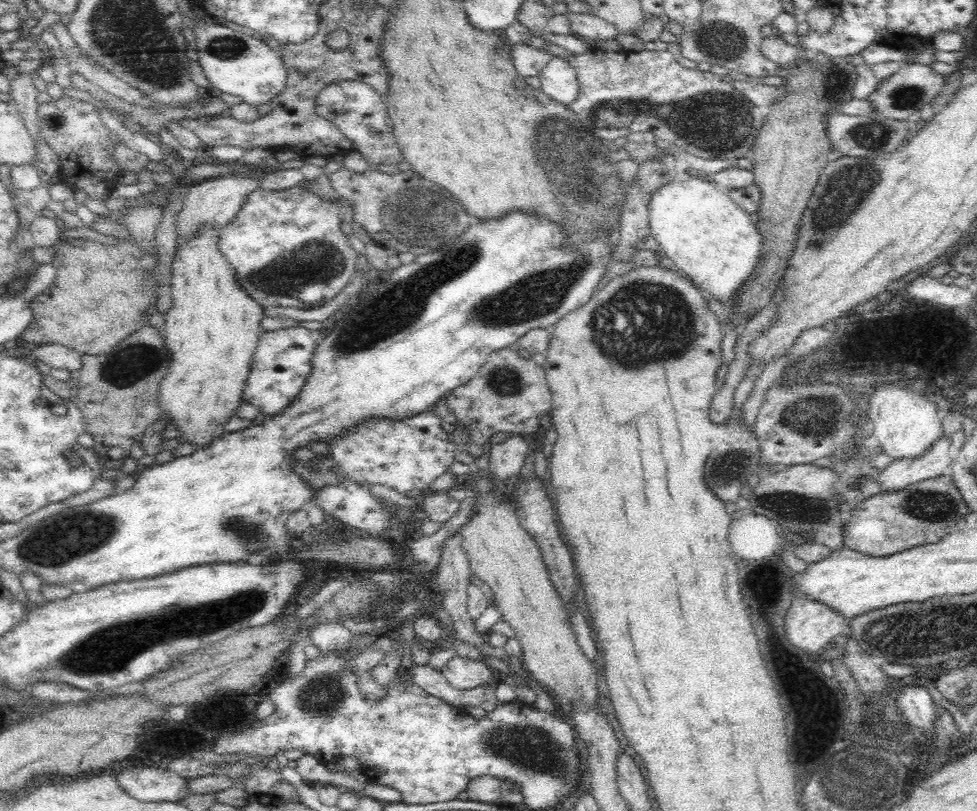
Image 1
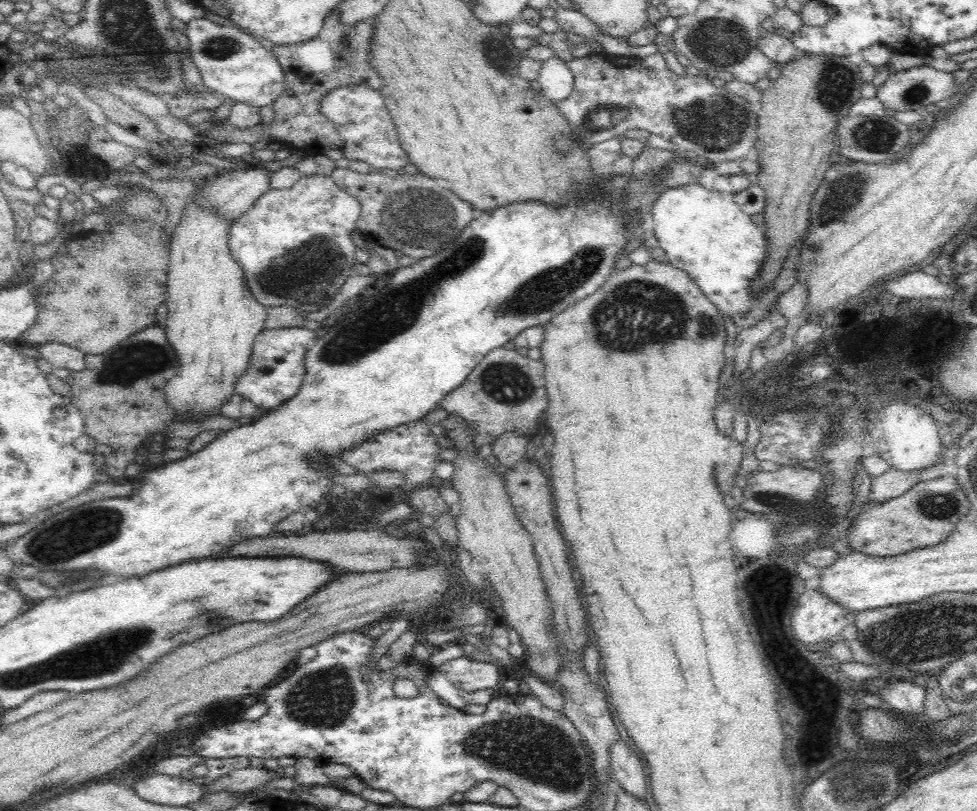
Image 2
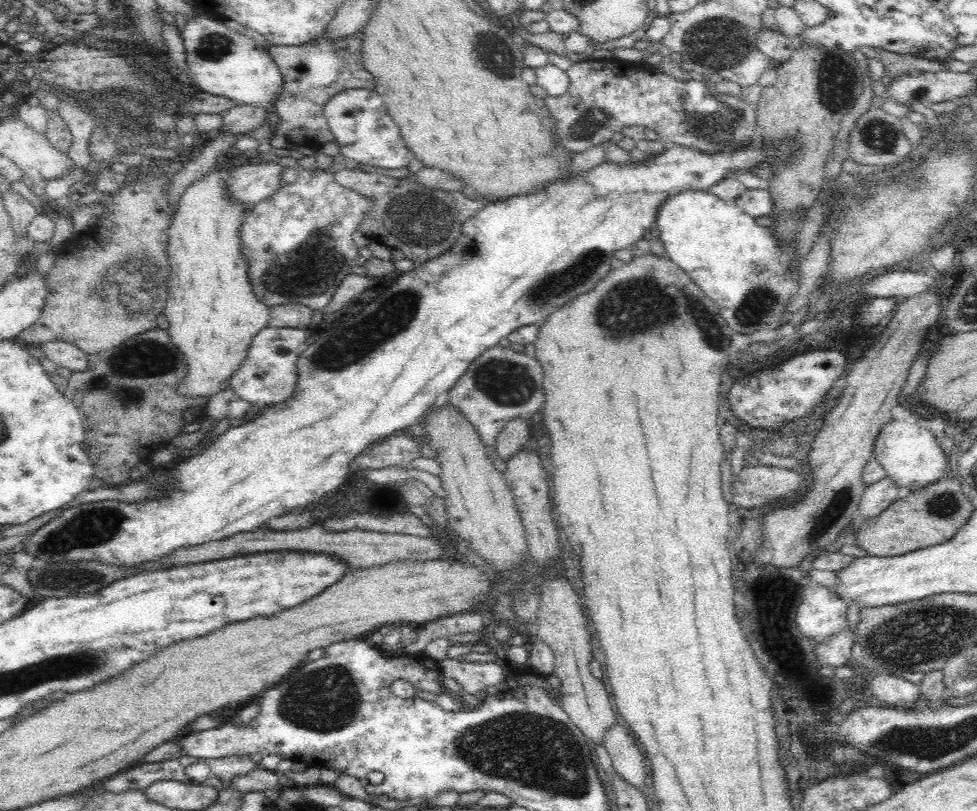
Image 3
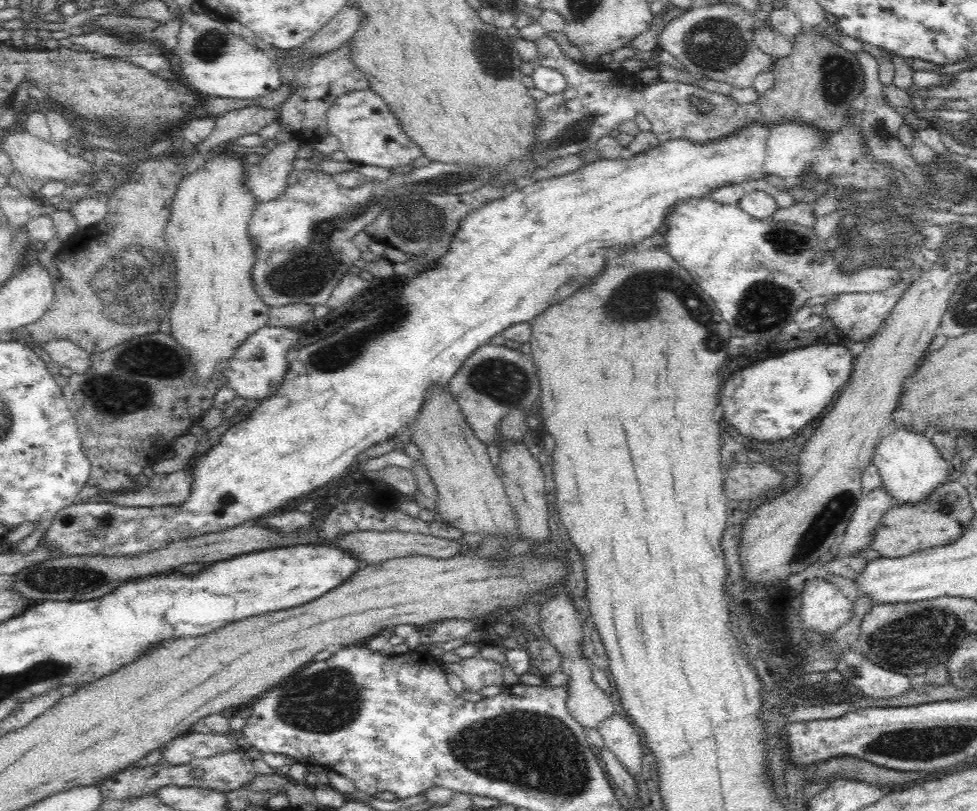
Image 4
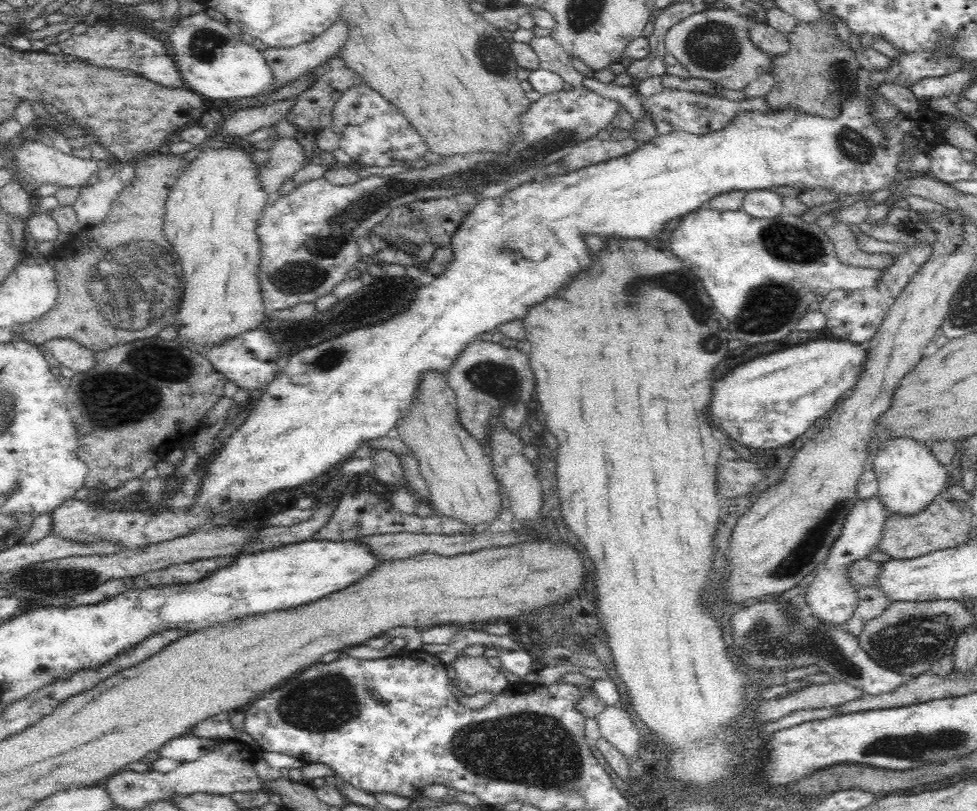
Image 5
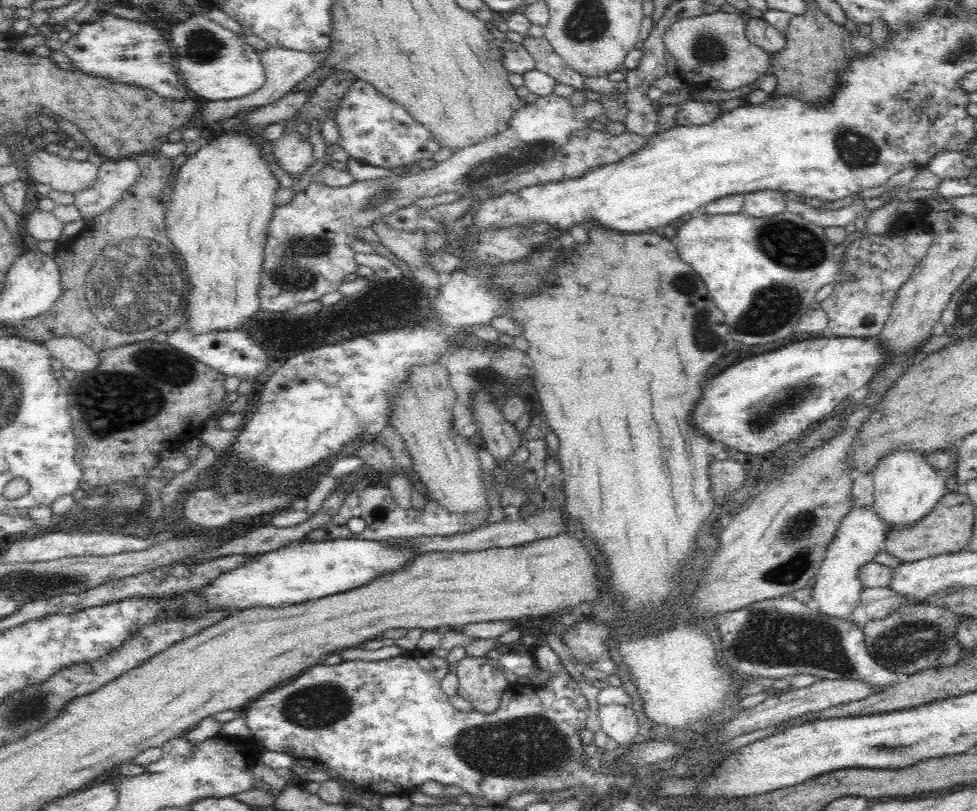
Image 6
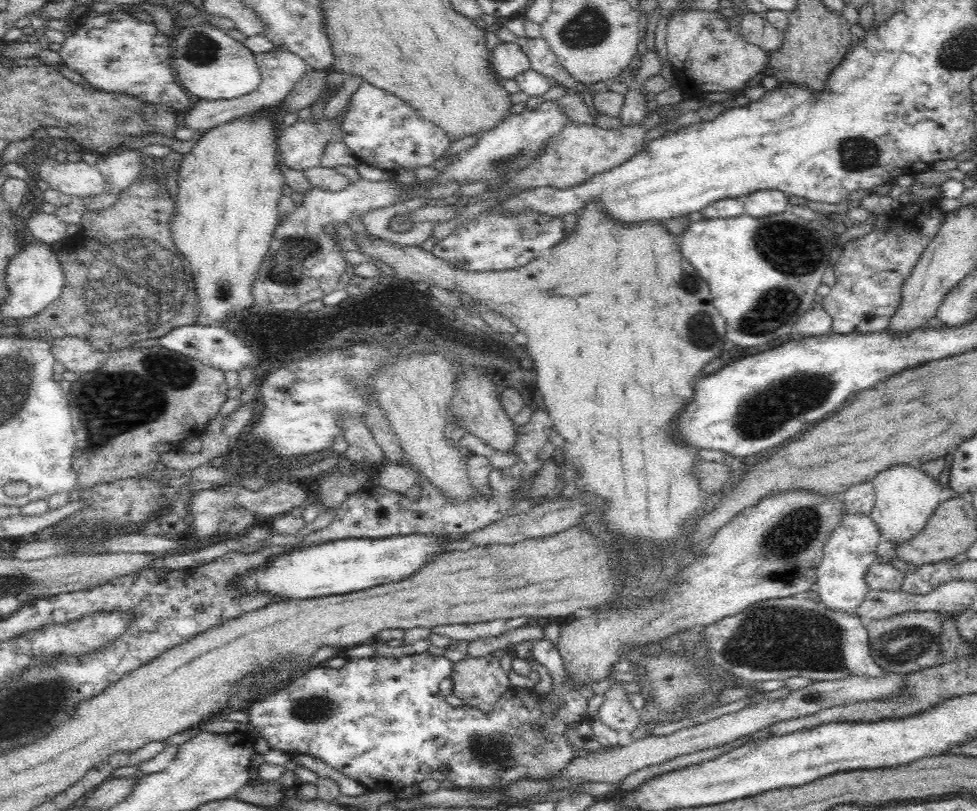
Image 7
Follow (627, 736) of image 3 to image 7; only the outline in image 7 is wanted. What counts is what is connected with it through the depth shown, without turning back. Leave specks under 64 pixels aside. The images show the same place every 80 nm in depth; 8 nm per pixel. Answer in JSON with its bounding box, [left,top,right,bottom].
[596,680,639,734]

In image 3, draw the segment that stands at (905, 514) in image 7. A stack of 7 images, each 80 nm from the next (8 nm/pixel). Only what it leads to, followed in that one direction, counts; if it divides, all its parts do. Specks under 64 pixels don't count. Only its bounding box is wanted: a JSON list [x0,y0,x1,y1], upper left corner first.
[873,418,948,493]

